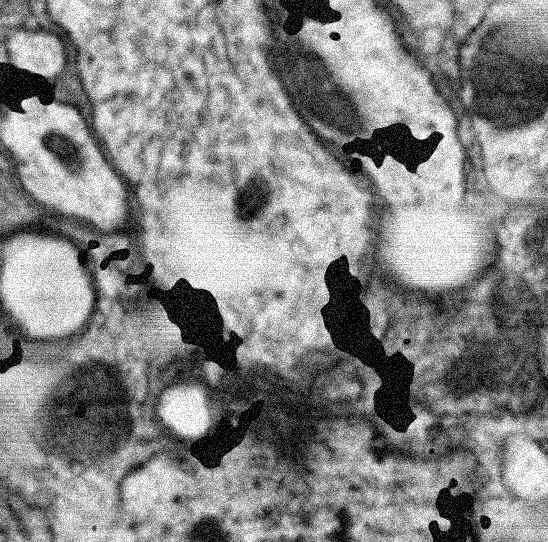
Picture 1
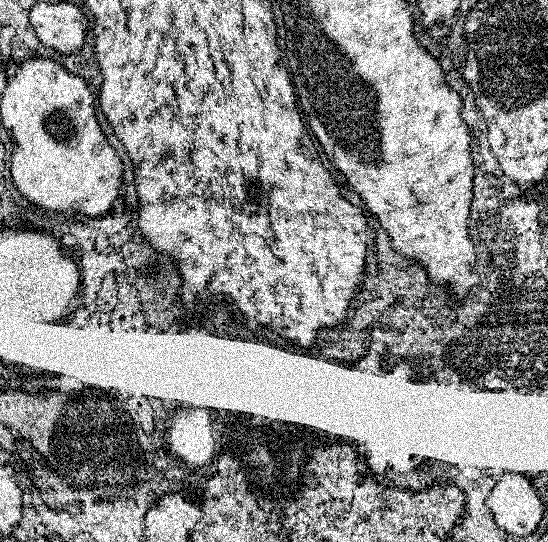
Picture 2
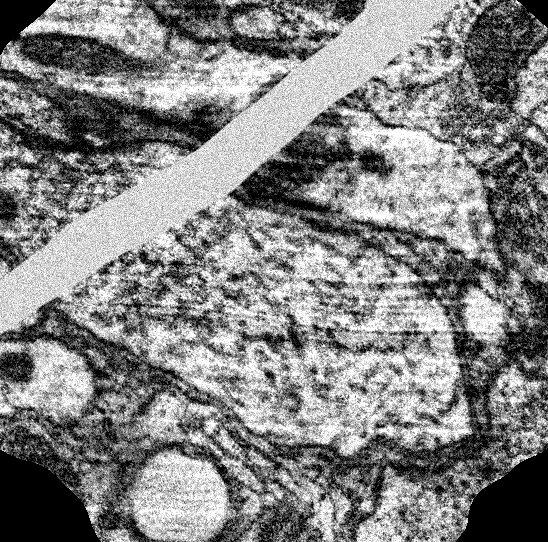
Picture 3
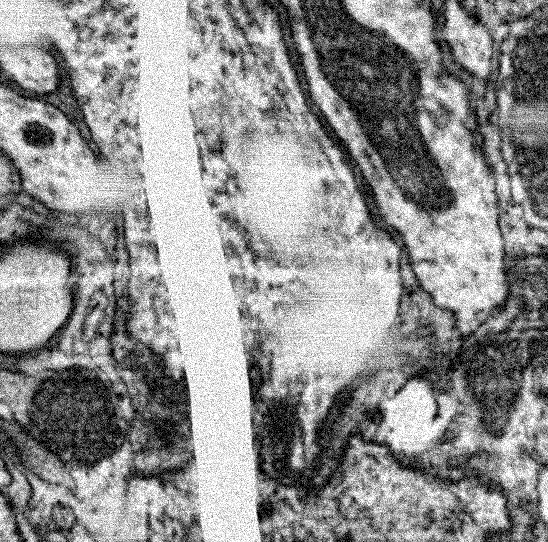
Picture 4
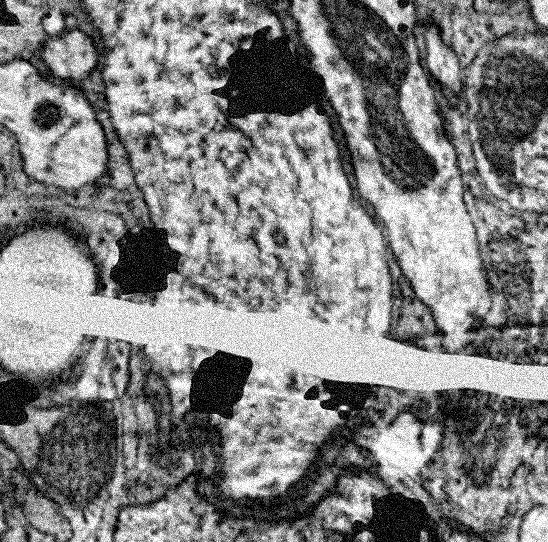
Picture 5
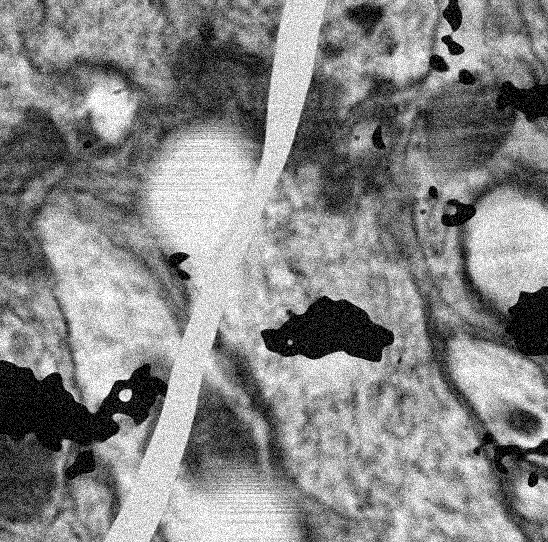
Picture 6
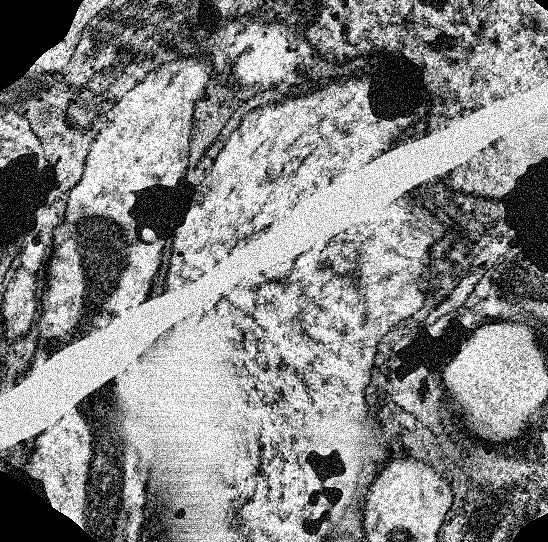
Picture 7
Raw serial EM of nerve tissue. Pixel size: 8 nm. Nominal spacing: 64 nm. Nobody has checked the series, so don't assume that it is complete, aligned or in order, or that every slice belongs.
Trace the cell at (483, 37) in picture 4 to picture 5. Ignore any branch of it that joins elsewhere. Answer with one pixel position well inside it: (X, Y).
(442, 62)

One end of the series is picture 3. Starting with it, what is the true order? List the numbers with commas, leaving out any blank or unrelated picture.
3, 7, 5, 4, 6, 2, 1

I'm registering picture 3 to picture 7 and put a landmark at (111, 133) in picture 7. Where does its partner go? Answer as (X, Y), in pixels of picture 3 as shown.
(428, 148)

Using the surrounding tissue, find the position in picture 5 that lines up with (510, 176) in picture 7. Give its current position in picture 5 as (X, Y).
(154, 533)

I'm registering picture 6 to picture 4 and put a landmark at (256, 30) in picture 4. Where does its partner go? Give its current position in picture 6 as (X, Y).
(324, 474)

